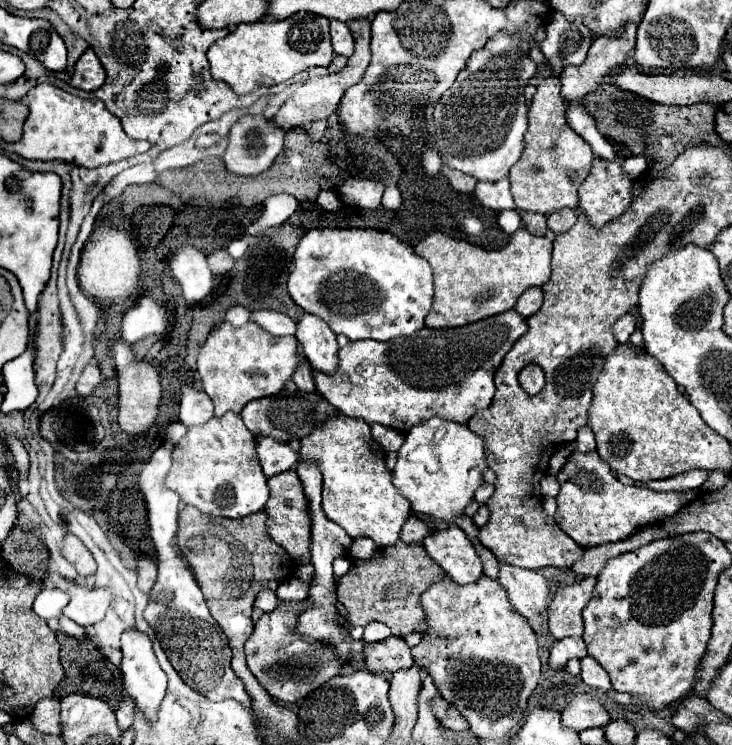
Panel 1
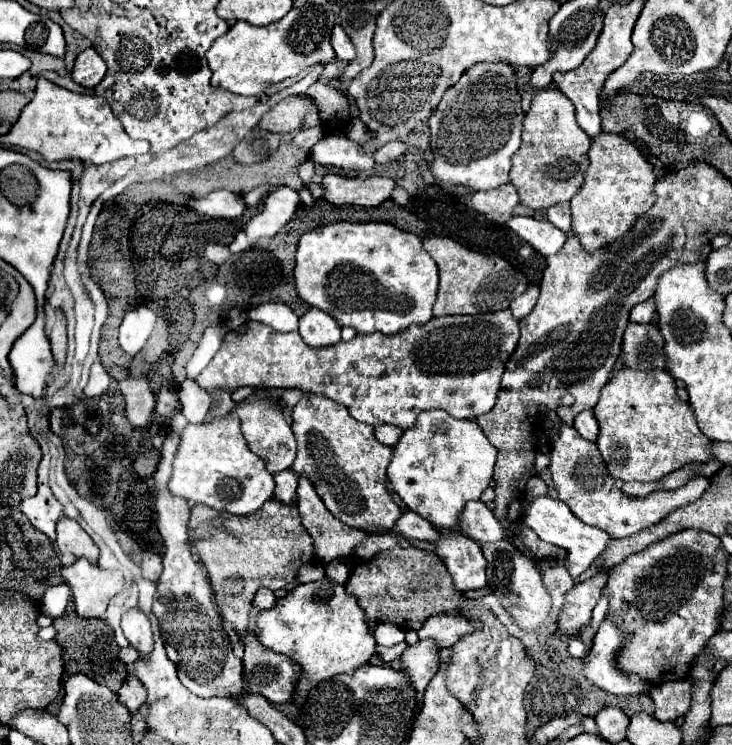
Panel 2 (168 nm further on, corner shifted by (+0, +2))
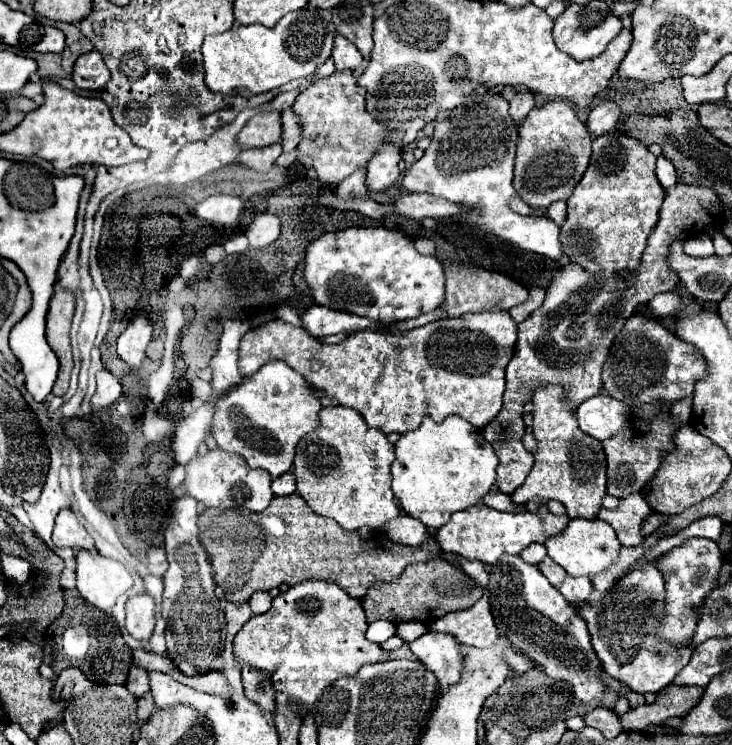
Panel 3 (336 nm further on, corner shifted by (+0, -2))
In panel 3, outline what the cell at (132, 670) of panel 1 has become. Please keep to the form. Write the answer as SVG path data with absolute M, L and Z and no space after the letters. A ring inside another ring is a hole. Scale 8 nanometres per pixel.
M138 594L126 602L126 630L132 638L146 642L154 632L154 600Z

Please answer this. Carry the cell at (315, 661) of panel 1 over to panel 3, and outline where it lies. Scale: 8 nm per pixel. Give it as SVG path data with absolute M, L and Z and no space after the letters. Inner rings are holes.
M244 666L242 684L244 684L244 694L248 700L256 702L266 712L274 712L276 694L274 694L272 678L268 678L268 674L264 674L264 670L256 670L254 666Z

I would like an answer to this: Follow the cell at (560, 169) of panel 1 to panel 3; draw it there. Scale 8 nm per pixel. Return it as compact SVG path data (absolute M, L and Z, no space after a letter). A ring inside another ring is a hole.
M550 100L544 106L530 110L528 118L520 124L514 164L516 194L536 210L546 210L556 200L568 200L588 168L590 144L592 136L588 134L588 128L568 102Z

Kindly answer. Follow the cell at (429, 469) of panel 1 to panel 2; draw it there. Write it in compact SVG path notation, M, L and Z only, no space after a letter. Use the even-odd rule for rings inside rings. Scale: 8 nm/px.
M444 410L420 412L416 424L404 430L402 438L394 446L394 456L388 466L388 480L394 492L408 506L408 510L424 516L440 530L450 530L456 526L456 518L460 510L466 506L466 502L480 500L480 494L488 488L492 480L496 454L498 450L490 444L490 440L484 436L484 432L474 420L458 420Z

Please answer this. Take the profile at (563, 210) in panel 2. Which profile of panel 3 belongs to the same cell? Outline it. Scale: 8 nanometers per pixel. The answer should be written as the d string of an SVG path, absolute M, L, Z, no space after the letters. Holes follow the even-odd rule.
M554 202L554 204L550 204L550 208L548 208L548 218L550 218L556 226L562 226L562 224L564 224L564 218L566 218L566 202Z

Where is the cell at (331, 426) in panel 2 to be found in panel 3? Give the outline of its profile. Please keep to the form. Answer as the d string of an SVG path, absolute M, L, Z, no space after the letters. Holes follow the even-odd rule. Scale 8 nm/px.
M326 406L320 410L318 418L320 426L316 428L316 432L310 432L296 446L296 492L316 514L336 520L346 530L358 530L362 526L380 528L394 520L400 514L400 508L394 504L394 494L390 488L390 466L394 462L394 446L386 440L386 434L368 428L364 418L356 410L344 406Z

